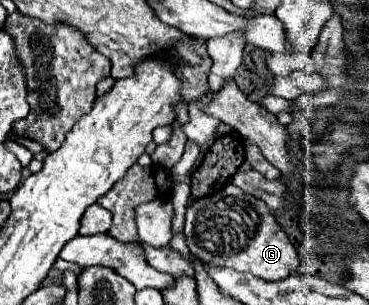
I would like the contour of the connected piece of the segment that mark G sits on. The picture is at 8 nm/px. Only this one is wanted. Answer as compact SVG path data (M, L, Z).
M231 182L209 196L189 202L185 238L189 250L213 268L229 266L237 272L251 272L269 282L287 278L299 268L299 254L269 212L267 204L245 194Z

